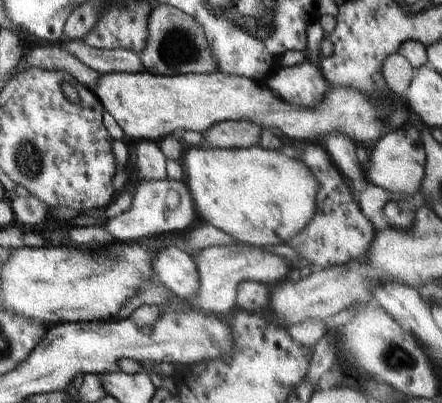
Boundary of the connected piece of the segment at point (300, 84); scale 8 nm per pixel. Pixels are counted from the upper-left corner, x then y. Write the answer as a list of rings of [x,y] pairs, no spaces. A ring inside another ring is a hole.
[[[310,62],[282,67],[265,78],[264,84],[287,103],[296,107],[315,107],[328,90],[321,70]]]

